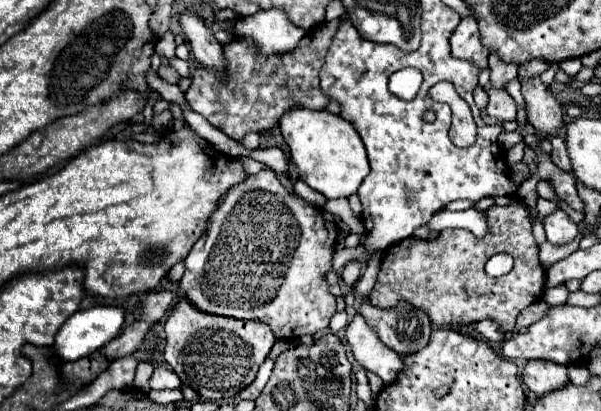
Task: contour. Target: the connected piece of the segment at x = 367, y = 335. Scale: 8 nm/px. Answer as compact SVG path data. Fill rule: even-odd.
M355 315L345 329L345 339L353 351L353 357L367 371L377 373L385 385L393 383L403 369L401 355L381 343L377 333L367 325L363 315Z

